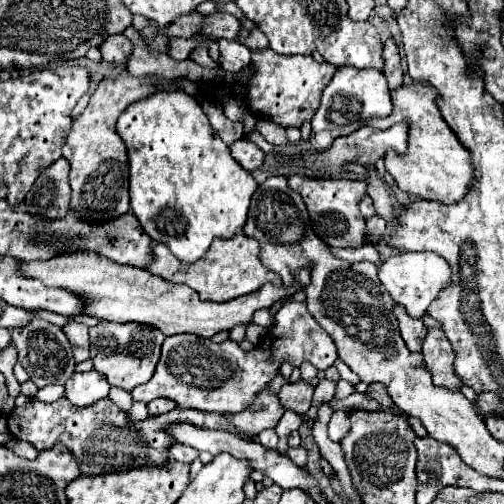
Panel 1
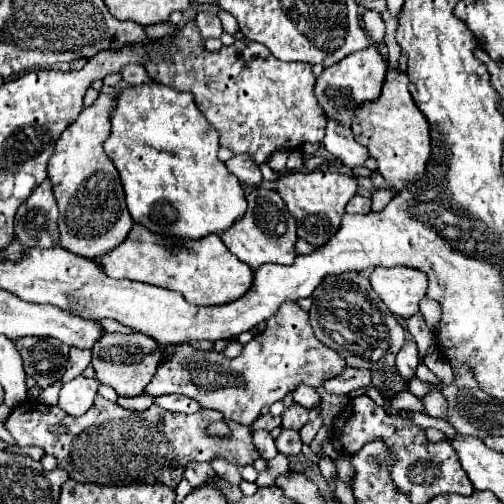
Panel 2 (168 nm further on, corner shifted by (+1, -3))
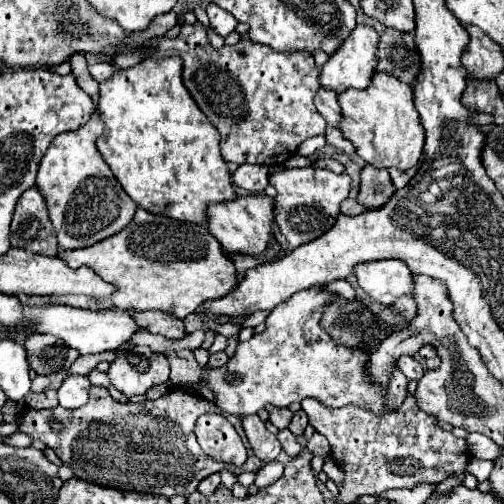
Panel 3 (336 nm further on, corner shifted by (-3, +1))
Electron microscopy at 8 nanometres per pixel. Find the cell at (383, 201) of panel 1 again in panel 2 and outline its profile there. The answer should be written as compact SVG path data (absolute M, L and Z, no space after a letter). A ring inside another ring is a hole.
M328 120L326 136L322 144L334 158L340 158L348 168L364 166L364 162L370 158L368 150L356 142L352 130L332 120Z

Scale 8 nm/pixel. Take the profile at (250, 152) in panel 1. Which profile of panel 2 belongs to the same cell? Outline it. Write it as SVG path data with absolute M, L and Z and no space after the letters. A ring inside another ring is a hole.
M236 154L226 162L226 168L242 182L242 184L252 184L258 186L262 182L262 174L260 174L260 166L246 158L246 154Z

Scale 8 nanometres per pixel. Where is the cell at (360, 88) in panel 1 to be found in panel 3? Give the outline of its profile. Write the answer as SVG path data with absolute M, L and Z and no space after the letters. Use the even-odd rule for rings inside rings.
M356 26L350 34L350 38L346 38L346 42L342 42L342 46L338 46L338 50L334 54L330 54L328 62L322 68L320 74L320 84L324 88L334 90L336 94L348 90L348 88L366 88L370 84L370 78L374 74L374 66L378 64L378 34L372 26Z

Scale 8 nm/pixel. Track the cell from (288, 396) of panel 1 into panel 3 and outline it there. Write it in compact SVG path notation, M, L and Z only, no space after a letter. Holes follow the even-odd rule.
M300 410L300 412L296 412L294 414L294 418L292 418L292 422L290 422L290 430L292 430L292 434L294 436L302 436L304 434L304 430L306 430L306 426L308 426L308 416Z

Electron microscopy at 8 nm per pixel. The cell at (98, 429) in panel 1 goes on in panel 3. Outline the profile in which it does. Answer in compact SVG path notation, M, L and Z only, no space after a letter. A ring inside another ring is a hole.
M94 386L90 388L88 404L82 408L66 410L62 406L56 406L52 410L28 410L20 420L20 432L42 440L82 480L108 488L146 492L166 498L172 498L174 494L188 498L198 488L200 480L210 474L222 472L224 468L232 474L258 472L260 468L260 460L252 452L240 417L223 411L221 413L218 406L210 404L206 398L182 388L172 388L158 400L144 400L144 404L120 404L108 394L104 386ZM146 406L152 406L152 412L146 410ZM209 412L226 416L237 429L248 449L246 464L242 468L216 462L208 458L198 446L194 424L198 416ZM50 420L64 424L64 428L60 432L54 432L50 428Z

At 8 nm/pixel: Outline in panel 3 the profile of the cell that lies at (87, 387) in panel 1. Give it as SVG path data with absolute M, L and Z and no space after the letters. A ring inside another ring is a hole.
M68 376L58 388L58 404L62 408L80 408L88 402L90 382L86 376Z

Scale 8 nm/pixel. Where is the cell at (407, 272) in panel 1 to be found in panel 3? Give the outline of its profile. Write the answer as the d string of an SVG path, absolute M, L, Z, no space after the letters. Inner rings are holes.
M402 260L364 262L354 266L354 276L370 298L386 306L404 294L412 294L412 272Z

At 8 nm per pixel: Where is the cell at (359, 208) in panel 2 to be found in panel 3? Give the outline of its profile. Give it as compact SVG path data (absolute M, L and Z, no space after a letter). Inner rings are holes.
M344 200L342 206L340 206L340 214L346 214L346 216L358 216L364 212L364 206L360 206L356 200Z

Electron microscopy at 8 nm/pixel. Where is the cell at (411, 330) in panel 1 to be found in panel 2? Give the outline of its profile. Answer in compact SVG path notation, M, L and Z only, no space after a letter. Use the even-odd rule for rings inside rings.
M404 342L404 346L396 356L396 366L400 376L406 380L412 378L416 372L416 364L418 364L418 348L414 346L414 342Z

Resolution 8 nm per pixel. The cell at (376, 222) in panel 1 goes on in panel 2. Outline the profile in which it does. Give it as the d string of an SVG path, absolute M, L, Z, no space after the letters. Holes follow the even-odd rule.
M376 190L374 196L372 196L372 210L374 210L374 212L380 212L380 210L390 202L392 196L394 196L394 194L392 194L390 190Z

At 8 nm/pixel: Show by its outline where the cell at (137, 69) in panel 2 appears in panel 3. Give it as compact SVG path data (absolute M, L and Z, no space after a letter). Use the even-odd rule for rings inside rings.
M105 62L89 65L88 69L91 76L99 83L107 80L116 70L119 70L116 65Z

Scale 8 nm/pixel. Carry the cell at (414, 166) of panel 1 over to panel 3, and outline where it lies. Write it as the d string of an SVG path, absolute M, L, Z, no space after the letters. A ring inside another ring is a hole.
M378 72L378 74L374 74L374 78L370 80L370 86L366 90L344 90L342 94L338 94L338 104L342 108L342 120L338 124L338 130L342 132L342 136L346 140L350 140L354 144L356 154L362 160L372 164L374 168L396 166L398 170L410 170L412 166L416 166L416 162L422 154L422 148L424 148L424 130L420 126L412 88L408 84L400 82L394 76Z

